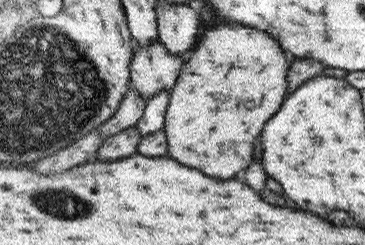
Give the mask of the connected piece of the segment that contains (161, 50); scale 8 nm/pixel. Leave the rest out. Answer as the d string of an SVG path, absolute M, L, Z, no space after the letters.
M161 38L156 39L152 45L137 46L133 61L133 85L148 100L164 91L173 91L178 84L183 69L187 67L188 57L172 55L170 49Z

